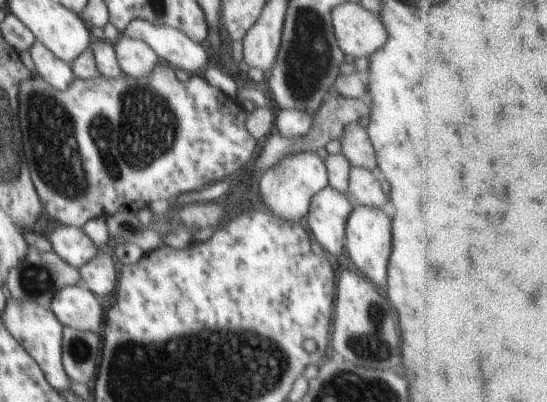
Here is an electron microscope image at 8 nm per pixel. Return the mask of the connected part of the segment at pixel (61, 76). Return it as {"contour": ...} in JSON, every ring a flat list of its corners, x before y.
{"contour":[[39,40,31,46,30,54,36,70,36,76,39,76,44,84,55,90,61,90,61,92,69,88,69,84,74,79,71,64,67,64,61,58,57,58]]}

